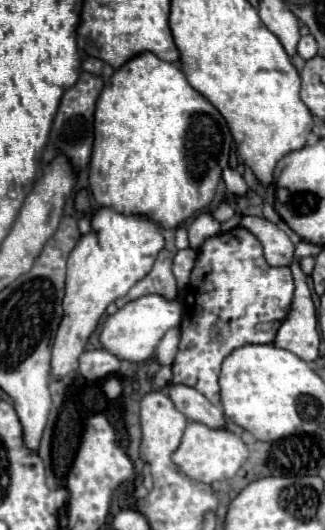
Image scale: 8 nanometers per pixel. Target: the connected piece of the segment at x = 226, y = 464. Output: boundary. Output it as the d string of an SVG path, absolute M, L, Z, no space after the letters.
M192 422L186 426L182 444L172 456L172 460L184 474L188 474L190 478L204 482L204 484L232 478L242 468L246 458L248 458L248 448L236 432L232 432L228 428L210 428L200 422Z

